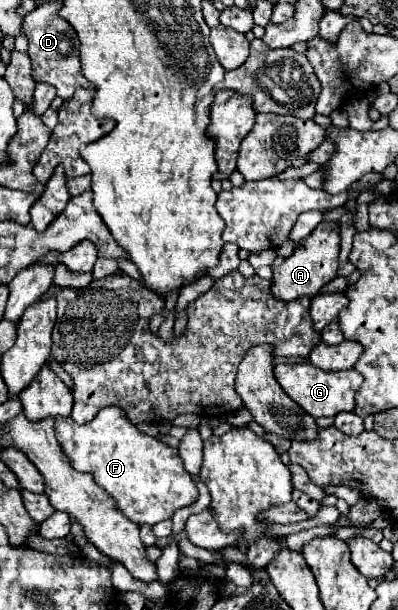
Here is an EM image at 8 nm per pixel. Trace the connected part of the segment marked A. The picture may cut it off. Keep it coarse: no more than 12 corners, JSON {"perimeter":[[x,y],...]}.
{"perimeter":[[320,222],[278,268],[278,300],[316,296],[336,278],[340,228]]}

